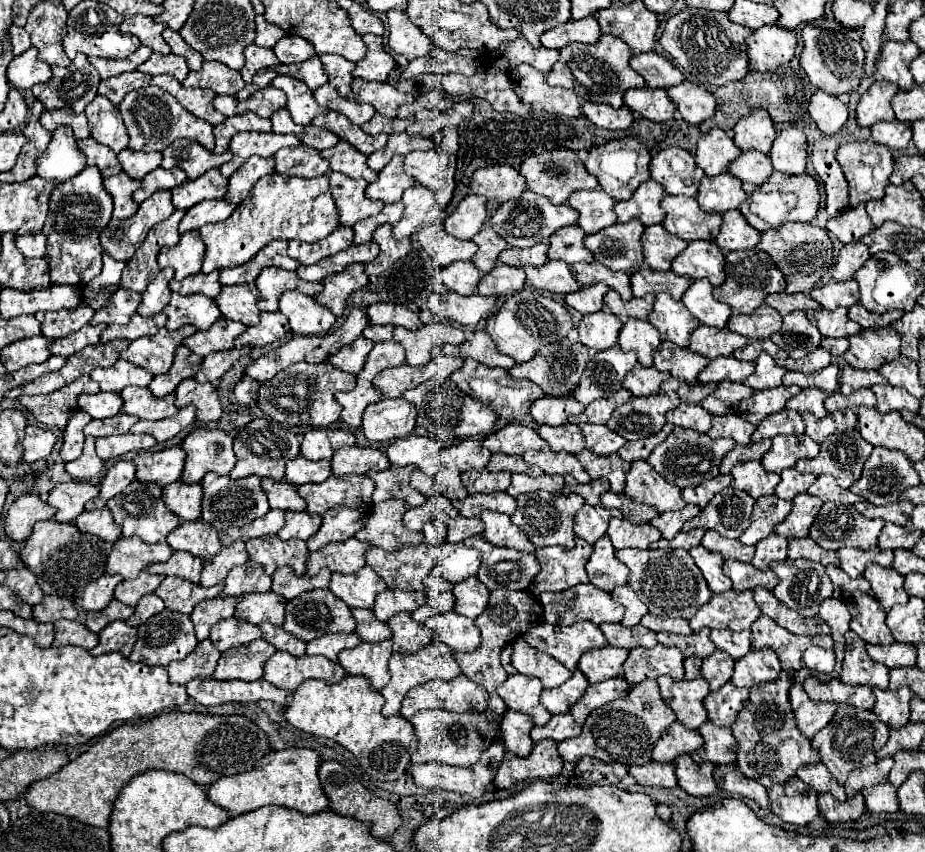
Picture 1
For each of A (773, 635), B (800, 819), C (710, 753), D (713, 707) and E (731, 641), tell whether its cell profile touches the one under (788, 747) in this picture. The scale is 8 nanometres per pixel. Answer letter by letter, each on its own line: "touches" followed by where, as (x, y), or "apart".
A: touches (788, 672)
B: touches (782, 784)
C: touches (736, 744)
D: touches (741, 708)
E: apart

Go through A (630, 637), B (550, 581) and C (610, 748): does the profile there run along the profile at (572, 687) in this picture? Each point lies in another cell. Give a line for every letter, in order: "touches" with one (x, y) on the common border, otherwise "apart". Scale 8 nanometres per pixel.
A: apart
B: apart
C: apart

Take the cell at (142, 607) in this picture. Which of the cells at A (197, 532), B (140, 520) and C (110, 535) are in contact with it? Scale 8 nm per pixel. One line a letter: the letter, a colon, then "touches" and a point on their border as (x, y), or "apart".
A: apart
B: apart
C: apart

